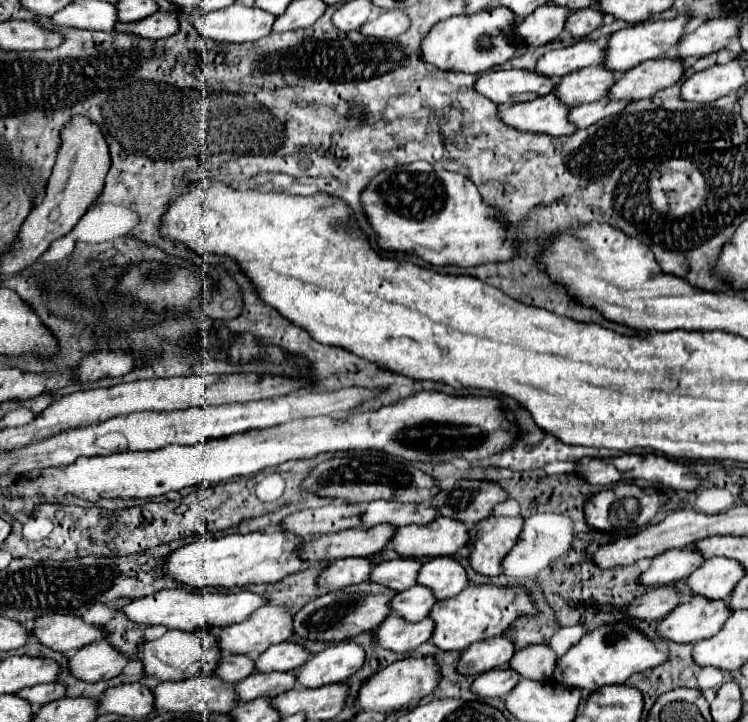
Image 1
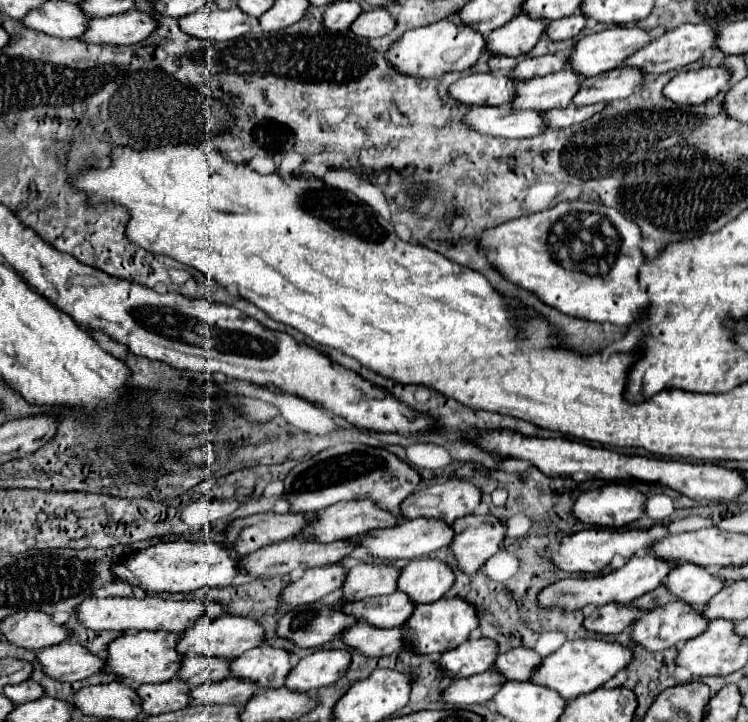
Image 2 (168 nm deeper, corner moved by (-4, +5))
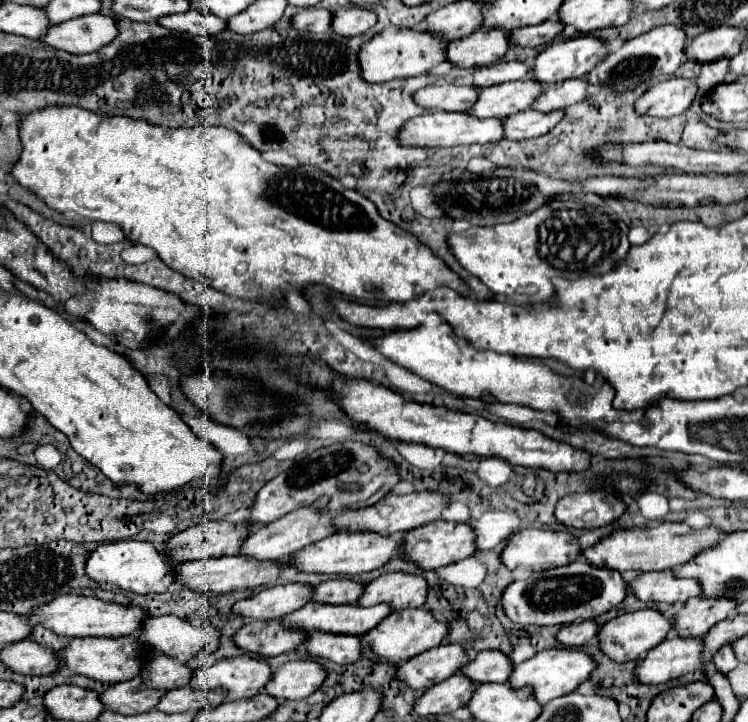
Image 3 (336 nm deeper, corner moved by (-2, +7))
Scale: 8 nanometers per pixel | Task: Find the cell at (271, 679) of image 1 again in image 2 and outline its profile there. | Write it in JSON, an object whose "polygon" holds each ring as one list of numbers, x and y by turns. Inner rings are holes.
{"polygon":[[227,677,217,683,205,683,191,689,191,705,245,705,257,693,249,681]]}

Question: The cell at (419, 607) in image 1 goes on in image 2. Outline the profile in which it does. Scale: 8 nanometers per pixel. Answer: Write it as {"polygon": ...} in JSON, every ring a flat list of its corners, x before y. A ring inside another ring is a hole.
{"polygon":[[391,593,383,597,371,597,367,601,359,603,345,603,341,607,341,613,355,617,357,621,389,629,389,627,401,627,409,615,413,613,413,603,405,593]]}

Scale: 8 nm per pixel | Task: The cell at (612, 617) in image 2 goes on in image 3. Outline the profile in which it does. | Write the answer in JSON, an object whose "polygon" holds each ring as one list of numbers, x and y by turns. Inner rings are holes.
{"polygon":[[585,619,585,621,575,621,569,623,565,627,561,627,561,631,557,633,557,639,565,645,565,647,579,647,587,641,591,641,593,637,597,637,599,633,599,625,595,619]]}

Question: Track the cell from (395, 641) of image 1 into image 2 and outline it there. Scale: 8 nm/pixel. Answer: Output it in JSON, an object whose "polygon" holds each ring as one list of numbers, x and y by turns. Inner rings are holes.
{"polygon":[[367,623,351,625,343,635,341,641,349,649,357,649,365,657,385,657,405,647,403,643,403,629,377,629]]}

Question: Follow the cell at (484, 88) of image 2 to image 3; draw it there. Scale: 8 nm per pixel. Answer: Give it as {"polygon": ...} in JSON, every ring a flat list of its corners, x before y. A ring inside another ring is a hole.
{"polygon":[[441,83,431,85,415,93,415,101,427,109,443,109,443,111,469,111,479,95,479,87,475,85,455,85]]}

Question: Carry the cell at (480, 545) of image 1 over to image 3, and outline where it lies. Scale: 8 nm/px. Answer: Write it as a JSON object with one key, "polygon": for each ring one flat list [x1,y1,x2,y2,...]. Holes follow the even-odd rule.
{"polygon":[[439,519,439,521,427,523,423,527,409,531,403,537,403,553,405,553,405,559,415,561,419,565,419,569,447,567,447,565,453,565,457,561,463,561,463,559,475,555,475,551,477,551,475,539,477,539,477,535,469,523]]}

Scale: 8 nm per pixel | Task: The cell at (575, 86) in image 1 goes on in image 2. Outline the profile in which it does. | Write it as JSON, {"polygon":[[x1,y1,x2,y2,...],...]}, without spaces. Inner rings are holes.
{"polygon":[[571,69,549,73,545,77,533,77,531,81,521,81,515,87,511,109,547,111,553,107,565,107,579,91,579,81,581,77]]}

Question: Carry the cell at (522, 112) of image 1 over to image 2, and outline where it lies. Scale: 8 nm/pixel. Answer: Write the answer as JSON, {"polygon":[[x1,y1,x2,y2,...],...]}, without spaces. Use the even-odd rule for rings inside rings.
{"polygon":[[509,105,471,107,463,123,475,133,503,139,523,139,543,133,539,111,513,111]]}

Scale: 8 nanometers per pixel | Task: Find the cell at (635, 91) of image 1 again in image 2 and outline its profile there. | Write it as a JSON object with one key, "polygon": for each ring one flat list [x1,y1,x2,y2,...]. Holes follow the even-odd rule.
{"polygon":[[619,67,611,73,601,73,595,77,585,77,579,85,579,93,573,97,575,105,609,103,615,99,629,97,635,87,643,83,645,75,635,67]]}

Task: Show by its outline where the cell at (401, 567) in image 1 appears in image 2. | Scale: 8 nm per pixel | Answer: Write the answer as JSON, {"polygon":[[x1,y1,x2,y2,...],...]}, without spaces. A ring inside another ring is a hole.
{"polygon":[[357,565,353,567,341,587,343,599,363,601,367,597,389,595,397,587,399,569,393,565]]}

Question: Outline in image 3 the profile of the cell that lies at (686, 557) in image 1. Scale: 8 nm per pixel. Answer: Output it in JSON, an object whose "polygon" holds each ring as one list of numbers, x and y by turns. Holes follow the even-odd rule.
{"polygon":[[575,561,565,567,535,573,529,579,513,581,503,595,503,609,521,625,567,625,579,619,593,619,613,609,627,595,627,581,617,569,593,567]]}

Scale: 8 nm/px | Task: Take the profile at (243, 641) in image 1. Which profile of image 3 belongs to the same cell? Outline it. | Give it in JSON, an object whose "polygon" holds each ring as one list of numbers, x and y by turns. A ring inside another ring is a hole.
{"polygon":[[177,615,149,617,137,633,141,643,169,657,191,659,203,649,217,651,221,633,213,625,193,625]]}

